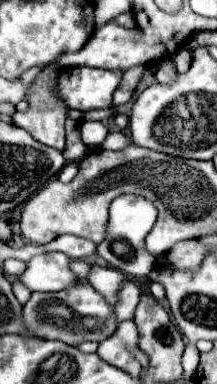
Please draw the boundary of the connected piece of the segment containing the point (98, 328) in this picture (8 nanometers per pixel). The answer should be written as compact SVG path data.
M76 284L60 292L34 292L24 306L24 320L36 338L62 340L70 346L82 344L86 340L102 342L110 338L116 330L116 316L100 292L90 284Z

